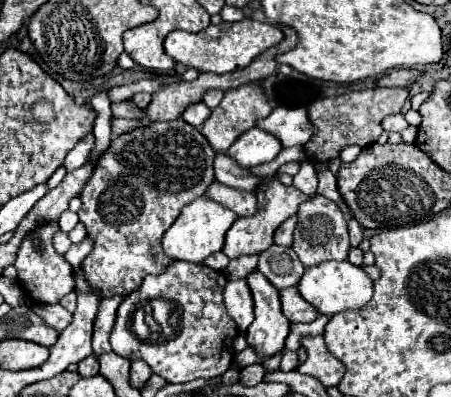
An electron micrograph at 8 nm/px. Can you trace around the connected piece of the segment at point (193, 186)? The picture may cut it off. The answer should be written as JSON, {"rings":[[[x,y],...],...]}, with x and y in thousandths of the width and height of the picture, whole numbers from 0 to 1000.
{"rings":[[[404,297],[381,307],[341,307],[337,317],[288,327],[244,353],[239,378],[217,398],[208,418],[200,458],[191,458],[173,489],[182,504],[173,544],[191,569],[191,594],[208,610],[204,635],[182,660],[182,685],[202,723],[228,751],[257,741],[284,746],[288,736],[306,730],[324,690],[359,690],[359,680],[386,660],[364,640],[355,605],[395,549],[404,519],[448,494],[475,458],[470,408],[475,378],[466,373],[461,353],[443,338],[443,327],[412,312]]]}

